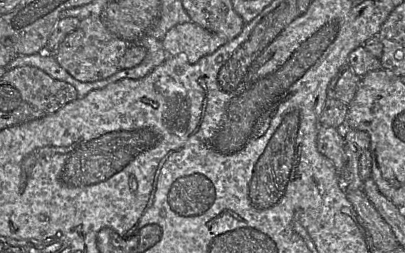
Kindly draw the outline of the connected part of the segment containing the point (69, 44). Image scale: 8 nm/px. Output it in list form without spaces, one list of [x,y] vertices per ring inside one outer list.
[[[99,16],[80,20],[75,31],[68,34],[60,44],[55,59],[73,78],[81,82],[93,82],[108,78],[120,70],[120,60],[129,44],[112,34]]]

